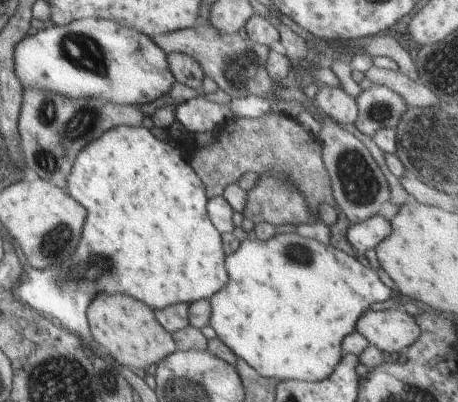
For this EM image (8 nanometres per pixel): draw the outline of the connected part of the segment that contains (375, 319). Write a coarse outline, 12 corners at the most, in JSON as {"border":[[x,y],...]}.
{"border":[[406,310],[366,311],[356,331],[383,352],[416,343],[421,329]]}

